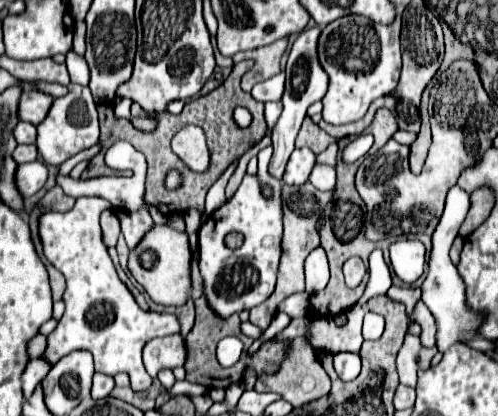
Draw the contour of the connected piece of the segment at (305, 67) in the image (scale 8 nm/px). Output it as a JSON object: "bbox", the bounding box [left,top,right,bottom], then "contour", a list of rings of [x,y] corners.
{"bbox":[271,26,329,178],"contour":[[[313,26],[313,28],[307,28],[303,30],[297,40],[293,42],[293,48],[289,52],[289,60],[287,60],[287,66],[285,66],[285,74],[287,74],[287,82],[285,82],[285,94],[283,94],[283,114],[281,118],[277,120],[277,126],[273,130],[273,160],[271,160],[271,174],[275,174],[277,178],[283,176],[283,170],[285,170],[285,164],[291,156],[291,152],[295,150],[295,136],[301,128],[301,122],[305,118],[305,112],[307,108],[321,100],[325,94],[327,94],[327,88],[329,88],[329,76],[327,72],[323,70],[321,62],[319,62],[319,54],[317,54],[317,46],[319,46],[319,36],[321,36],[321,28],[319,26]]]}

